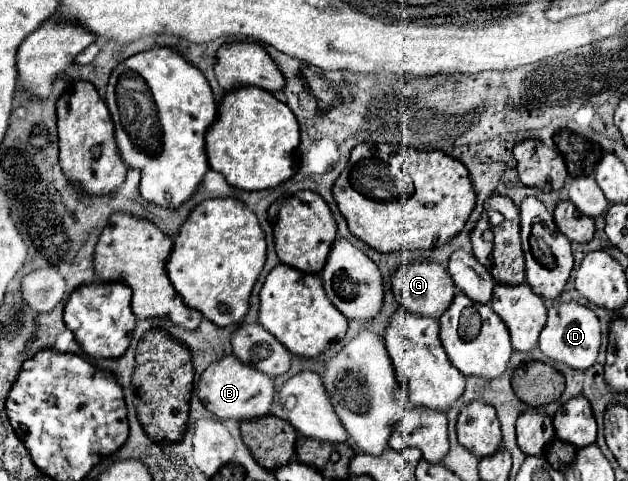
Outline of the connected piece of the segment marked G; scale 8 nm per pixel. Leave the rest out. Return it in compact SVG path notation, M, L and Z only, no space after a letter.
M430 259L412 261L412 263L404 263L402 267L398 267L392 275L392 285L394 285L392 291L396 295L396 301L402 307L406 307L412 313L418 313L424 317L434 317L434 319L438 319L448 309L448 305L452 303L454 291L456 291L448 269Z

